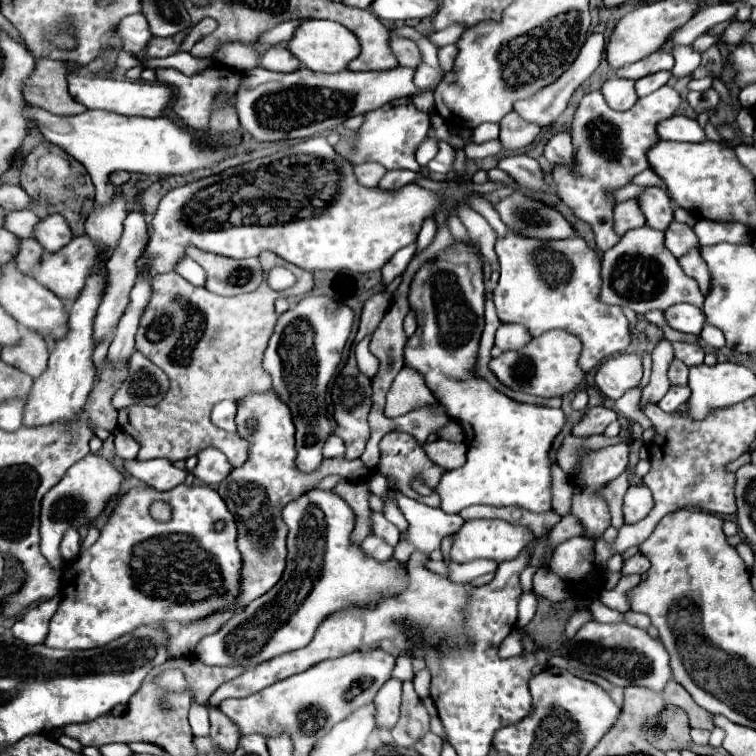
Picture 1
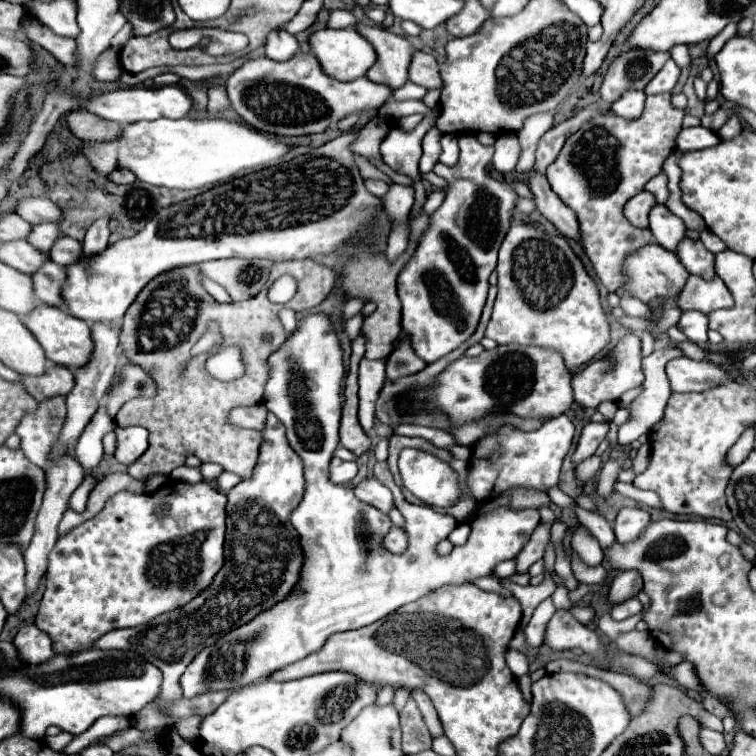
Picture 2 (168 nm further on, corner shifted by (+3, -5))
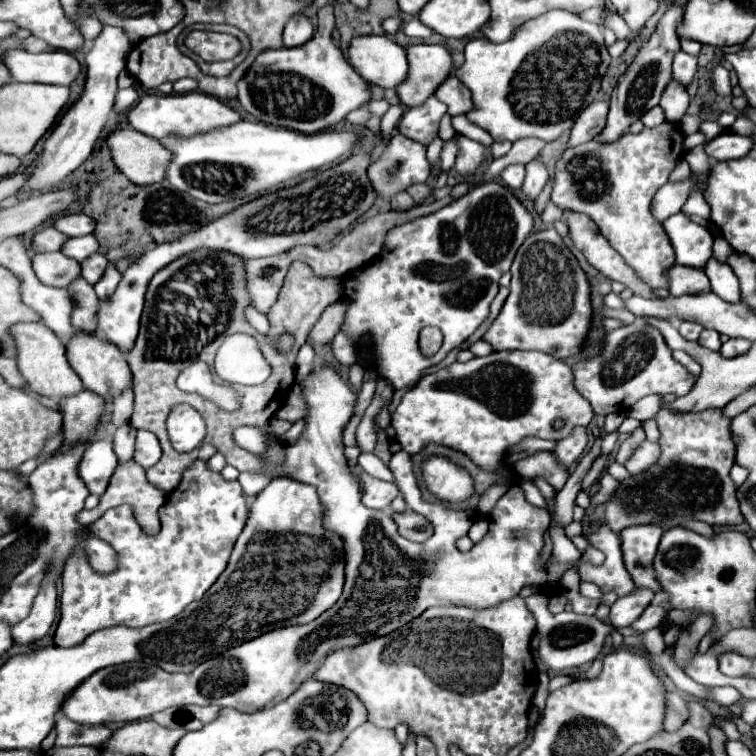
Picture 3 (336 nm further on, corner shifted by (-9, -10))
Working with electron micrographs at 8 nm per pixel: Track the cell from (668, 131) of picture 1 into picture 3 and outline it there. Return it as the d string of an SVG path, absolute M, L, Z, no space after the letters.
M722 132L704 144L704 152L714 160L736 160L750 152L752 138L734 132Z

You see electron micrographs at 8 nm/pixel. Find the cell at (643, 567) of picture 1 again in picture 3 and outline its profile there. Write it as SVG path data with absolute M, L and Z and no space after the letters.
M636 588L632 594L618 598L612 606L610 606L610 622L614 628L626 628L630 626L644 610L646 606L652 602L654 592L648 588Z

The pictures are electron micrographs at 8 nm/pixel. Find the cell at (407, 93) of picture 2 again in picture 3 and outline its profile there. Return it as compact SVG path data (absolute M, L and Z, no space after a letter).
M432 96L428 98L428 102L424 102L424 106L408 108L398 124L398 130L412 140L428 144L438 134L438 122L444 112L446 106L436 96Z

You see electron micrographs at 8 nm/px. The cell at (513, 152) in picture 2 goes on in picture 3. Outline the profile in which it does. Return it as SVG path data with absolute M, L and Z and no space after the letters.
M512 164L512 166L508 166L508 168L500 174L500 178L502 178L504 186L516 190L516 188L520 188L522 182L524 182L524 166L522 166L522 164Z

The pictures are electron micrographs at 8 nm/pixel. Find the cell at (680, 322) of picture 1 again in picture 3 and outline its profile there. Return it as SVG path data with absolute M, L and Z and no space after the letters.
M702 330L698 342L710 350L720 350L720 334L716 330Z

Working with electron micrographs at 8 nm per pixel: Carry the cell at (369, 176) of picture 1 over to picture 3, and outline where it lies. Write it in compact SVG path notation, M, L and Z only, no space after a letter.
M400 192L400 194L392 196L392 208L394 210L408 210L412 206L414 206L414 200L410 198L408 192Z

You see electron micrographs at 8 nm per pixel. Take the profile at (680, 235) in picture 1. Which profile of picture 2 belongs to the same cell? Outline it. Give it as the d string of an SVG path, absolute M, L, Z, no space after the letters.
M684 239L684 245L680 245L680 249L676 249L676 255L680 257L680 261L684 263L684 267L698 277L704 277L706 281L716 277L714 271L714 253L710 253L702 241L692 241L692 239Z

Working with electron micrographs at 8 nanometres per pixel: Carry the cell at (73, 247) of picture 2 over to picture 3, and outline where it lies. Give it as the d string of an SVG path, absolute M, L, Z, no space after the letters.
M98 252L92 254L92 258L88 258L88 260L84 260L84 262L80 264L80 268L82 268L82 278L88 280L90 284L96 284L96 282L100 280L106 264L108 264L108 260L106 260L102 254L98 254Z

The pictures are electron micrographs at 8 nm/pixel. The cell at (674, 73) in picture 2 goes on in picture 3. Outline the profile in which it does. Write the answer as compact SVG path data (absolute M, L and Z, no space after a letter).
M682 50L674 56L674 80L680 82L682 86L690 86L696 70L698 70L698 58L696 56L690 56Z

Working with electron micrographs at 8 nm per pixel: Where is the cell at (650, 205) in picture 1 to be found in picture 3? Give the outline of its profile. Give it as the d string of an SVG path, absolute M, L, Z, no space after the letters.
M682 212L670 216L662 226L674 246L678 264L704 268L712 256L712 234L704 226L690 222Z

